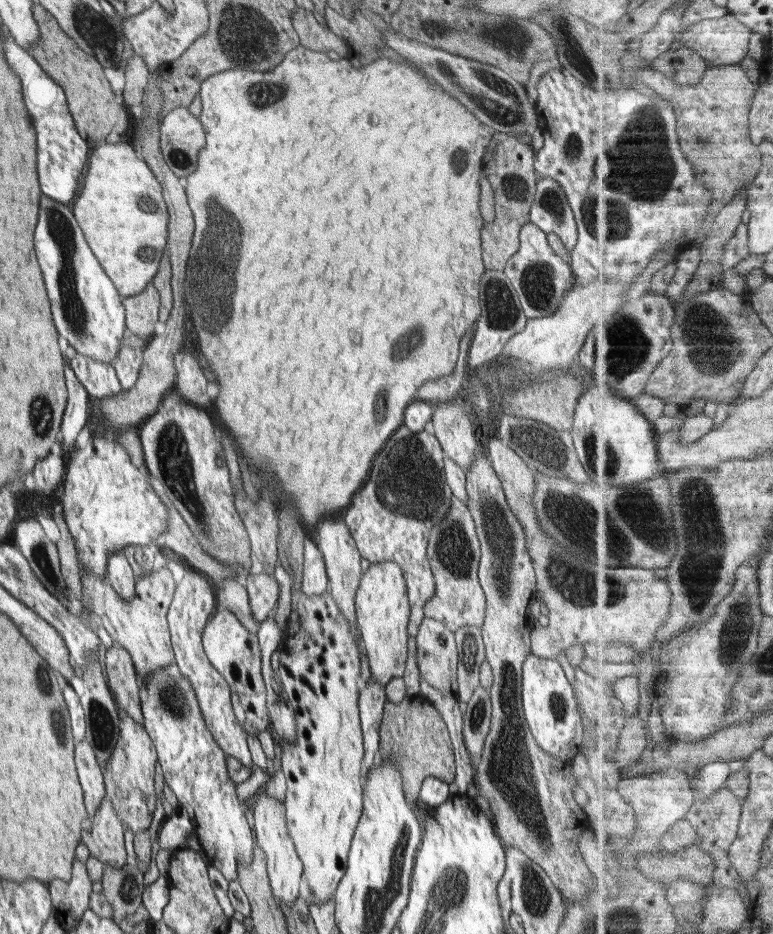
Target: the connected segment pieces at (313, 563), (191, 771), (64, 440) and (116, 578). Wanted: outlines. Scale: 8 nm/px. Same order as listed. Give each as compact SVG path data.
M305 536L301 590L306 597L320 597L327 592L328 586L328 574L318 544L312 537Z
M172 662L148 674L141 689L144 726L154 743L164 780L176 794L180 809L188 814L206 860L226 881L236 881L238 866L252 863L254 836L242 814L236 782L228 776L227 755L206 728L192 684Z
M71 366L64 367L65 386L67 387L67 405L63 414L59 438L64 451L64 458L72 455L76 438L87 426L90 417L89 395Z
M124 551L110 554L105 577L121 600L130 601L135 596L136 576Z

